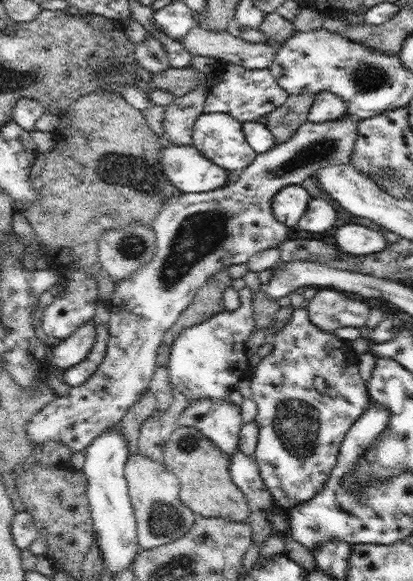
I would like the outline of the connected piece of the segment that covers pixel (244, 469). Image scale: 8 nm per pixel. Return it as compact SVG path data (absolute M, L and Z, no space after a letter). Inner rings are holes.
M235 450L230 457L229 471L233 483L243 492L253 508L271 513L279 511L253 457Z

